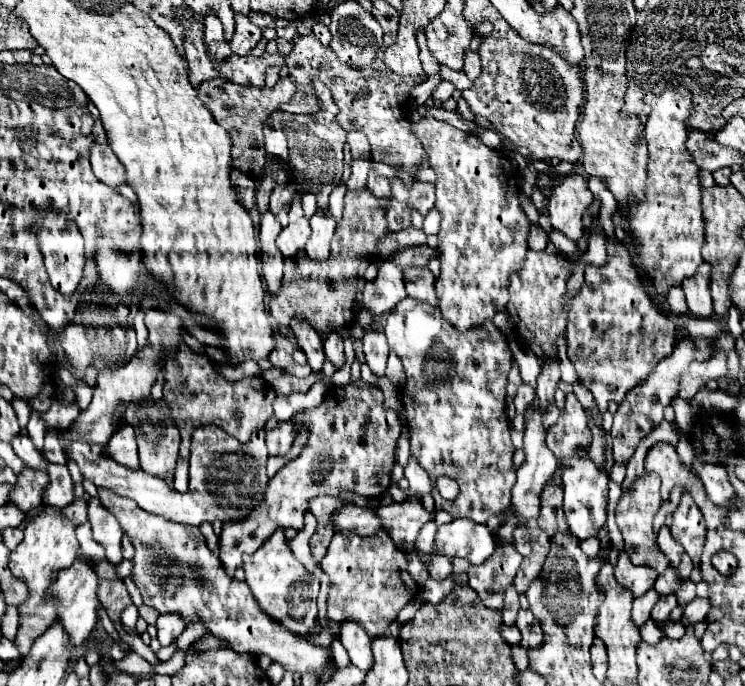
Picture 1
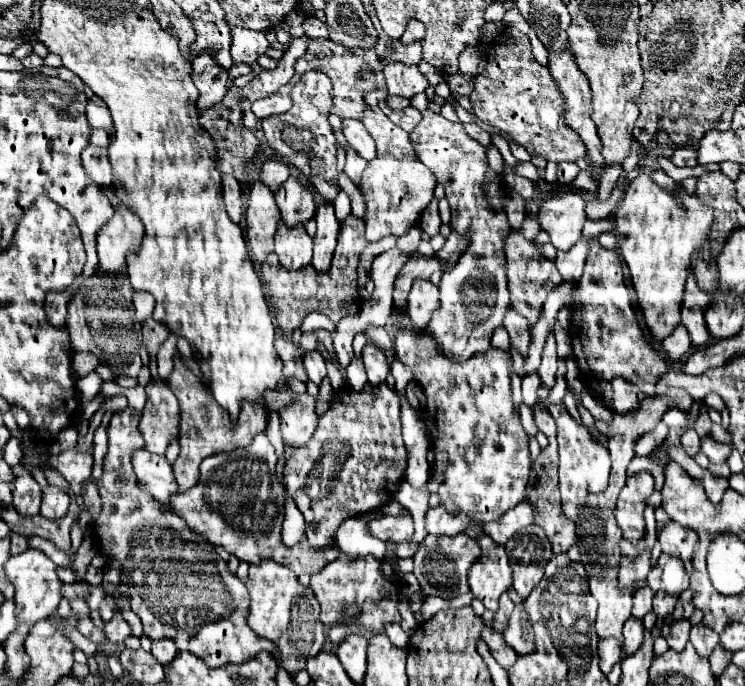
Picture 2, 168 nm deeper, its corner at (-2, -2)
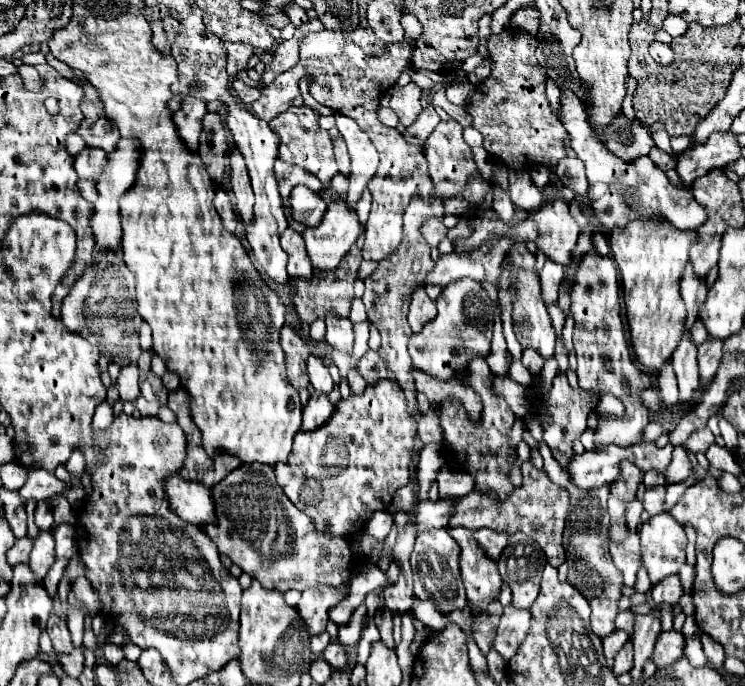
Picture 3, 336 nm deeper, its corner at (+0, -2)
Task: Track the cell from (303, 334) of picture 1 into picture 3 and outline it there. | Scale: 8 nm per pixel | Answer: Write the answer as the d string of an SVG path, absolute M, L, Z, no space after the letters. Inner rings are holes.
M318 356L308 358L308 376L310 376L310 384L314 386L314 390L320 390L324 394L328 394L334 386L328 368L324 366L322 358L318 358Z

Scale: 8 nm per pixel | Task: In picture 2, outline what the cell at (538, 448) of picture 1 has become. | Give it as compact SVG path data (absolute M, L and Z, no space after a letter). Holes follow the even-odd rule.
M522 500L518 506L510 508L502 518L484 524L484 532L492 536L494 542L506 544L516 532L534 524L534 518L536 518L534 506L528 500Z

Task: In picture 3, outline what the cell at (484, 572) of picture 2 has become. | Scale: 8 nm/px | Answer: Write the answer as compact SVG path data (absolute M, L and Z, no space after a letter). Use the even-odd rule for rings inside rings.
M448 528L448 534L460 546L460 574L468 602L472 602L478 608L486 608L492 600L498 598L502 586L496 562L492 562L482 554L472 536L472 530Z

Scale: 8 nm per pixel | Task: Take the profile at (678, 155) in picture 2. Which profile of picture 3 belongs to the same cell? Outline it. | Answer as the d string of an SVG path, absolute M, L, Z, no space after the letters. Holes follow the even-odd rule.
M652 148L652 152L648 154L652 158L652 162L656 162L656 166L660 166L660 170L672 170L676 166L676 158L672 154L666 154L660 148Z

